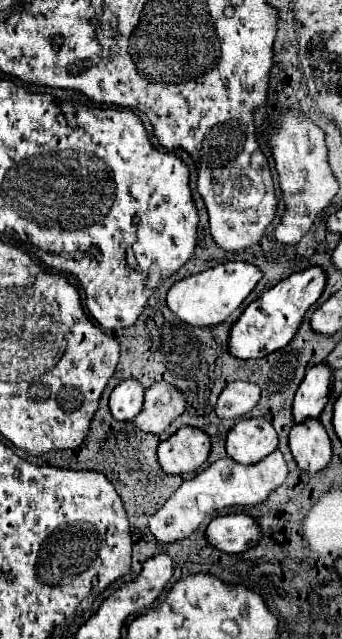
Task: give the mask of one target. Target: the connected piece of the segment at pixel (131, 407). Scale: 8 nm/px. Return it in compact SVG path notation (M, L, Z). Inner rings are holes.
M134 379L120 381L110 393L110 411L118 421L132 421L140 413L142 403L144 387Z

